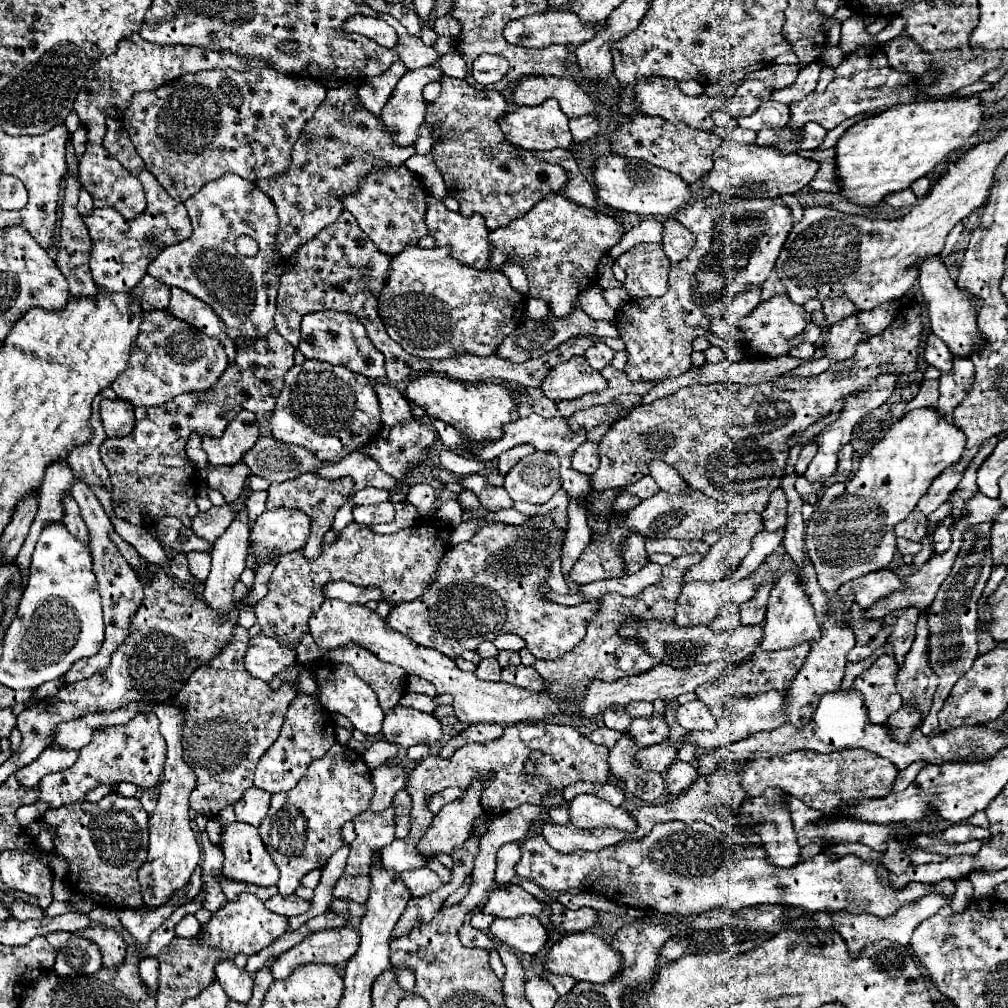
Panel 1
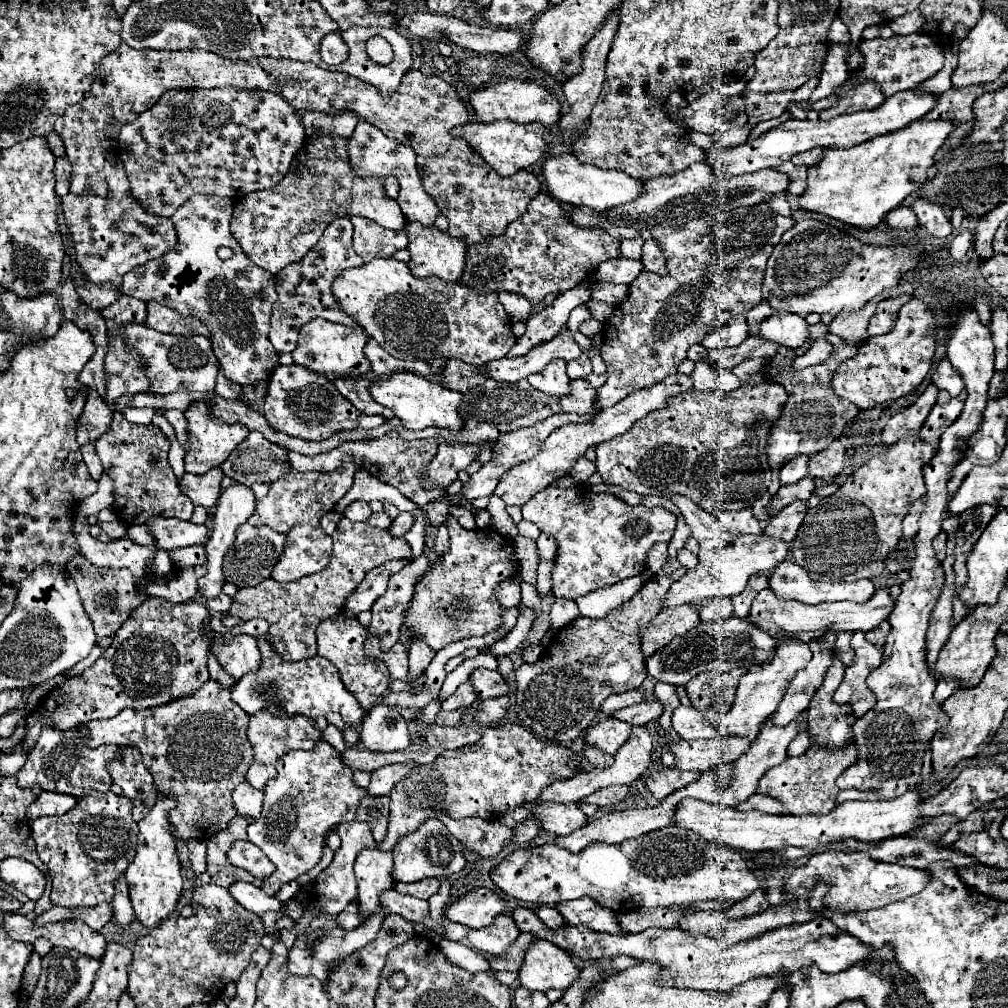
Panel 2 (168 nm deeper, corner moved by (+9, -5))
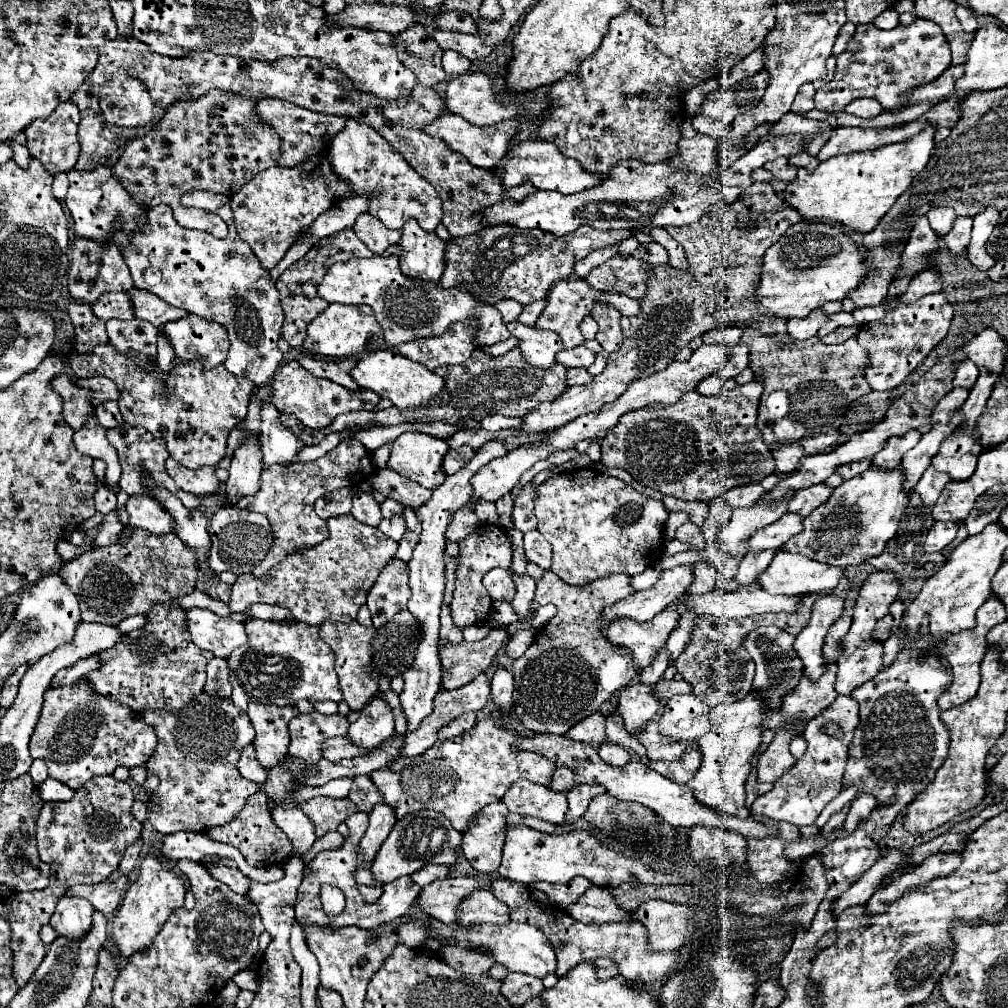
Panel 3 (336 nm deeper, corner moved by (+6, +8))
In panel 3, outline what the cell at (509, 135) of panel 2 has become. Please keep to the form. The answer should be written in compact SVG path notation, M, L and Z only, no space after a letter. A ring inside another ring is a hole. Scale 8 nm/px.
M442 111L442 115L436 117L430 125L422 127L422 131L432 135L432 137L442 139L452 151L466 157L466 161L472 163L474 167L492 169L504 157L504 153L508 151L508 145L510 145L512 137L518 131L518 121L516 119L506 119L506 121L500 121L496 125L492 125L492 127L474 127L468 121L462 121L462 117L454 117L452 113Z

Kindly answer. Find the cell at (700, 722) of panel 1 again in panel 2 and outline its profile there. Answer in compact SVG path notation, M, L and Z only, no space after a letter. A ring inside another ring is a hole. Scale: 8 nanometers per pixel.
M679 706L673 712L673 730L683 738L683 740L701 740L701 738L715 738L717 732L709 724L705 716L701 716L699 710L693 706Z

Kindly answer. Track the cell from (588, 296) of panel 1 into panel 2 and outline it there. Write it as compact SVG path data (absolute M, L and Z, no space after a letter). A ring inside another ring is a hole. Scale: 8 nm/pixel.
M589 318L589 320L585 320L585 322L579 326L579 330L581 330L585 336L591 336L591 334L599 334L599 332L603 330L603 324L601 324L599 320L595 320L595 318Z

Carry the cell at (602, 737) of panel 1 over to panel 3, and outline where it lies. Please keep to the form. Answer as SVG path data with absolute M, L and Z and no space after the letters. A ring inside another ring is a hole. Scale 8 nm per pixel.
M602 743L598 747L598 755L604 763L608 765L618 765L618 767L624 767L628 761L630 761L630 755L624 747L620 745L614 745L614 743Z

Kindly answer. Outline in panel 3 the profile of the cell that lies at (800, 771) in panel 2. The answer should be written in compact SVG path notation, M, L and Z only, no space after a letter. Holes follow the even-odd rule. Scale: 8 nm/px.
M840 695L828 709L824 709L818 717L814 717L806 729L804 729L804 739L808 743L808 749L802 759L796 761L796 765L784 773L776 783L774 789L762 797L758 797L752 805L752 813L762 813L766 817L772 817L774 821L788 821L798 827L802 825L812 825L814 819L822 813L822 809L840 793L842 789L842 777L844 777L844 767L848 759L848 745L854 737L854 729L858 727L858 703L852 697ZM828 721L838 721L842 725L842 735L832 737L826 735L822 725Z

